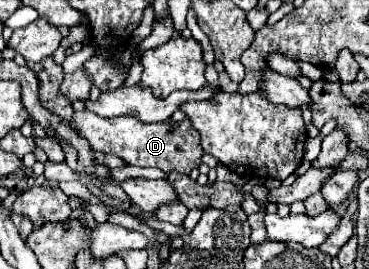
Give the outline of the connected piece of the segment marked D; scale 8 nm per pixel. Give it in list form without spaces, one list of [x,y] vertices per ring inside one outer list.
[[[79,111],[73,115],[75,127],[81,131],[85,139],[89,139],[91,147],[101,153],[113,153],[125,159],[127,165],[137,167],[157,167],[165,173],[181,171],[191,173],[201,163],[203,151],[197,139],[197,131],[191,127],[189,119],[183,121],[165,121],[165,123],[141,123],[133,117],[113,117],[105,119],[95,115],[93,111]]]

